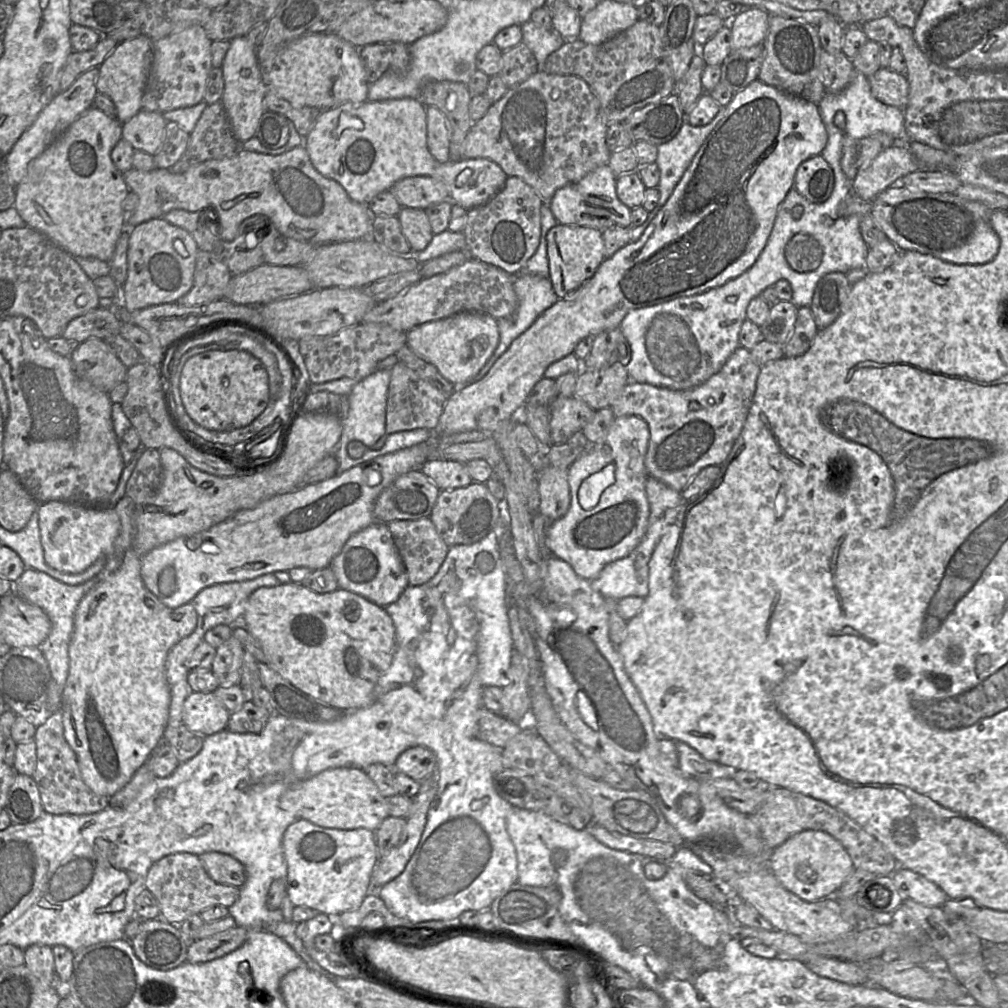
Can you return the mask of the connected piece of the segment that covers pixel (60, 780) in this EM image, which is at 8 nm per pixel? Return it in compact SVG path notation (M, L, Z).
M60 711L54 712L36 728L34 741L37 760L32 777L40 793L43 811L55 815L88 815L108 806L110 797L96 794L83 781L76 754L64 737Z

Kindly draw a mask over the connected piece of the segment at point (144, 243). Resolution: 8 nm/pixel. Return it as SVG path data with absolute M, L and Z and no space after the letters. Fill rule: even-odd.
M164 218L152 219L129 230L127 251L127 278L120 287L119 299L130 313L160 304L175 303L187 294L194 283L199 248L189 232L173 225ZM180 239L187 251L187 257L182 257L173 248L173 241Z

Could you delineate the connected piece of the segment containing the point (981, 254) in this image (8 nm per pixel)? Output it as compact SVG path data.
M898 184L873 199L870 216L901 252L919 252L955 264L983 264L997 255L1000 246L999 236L990 223L991 213L983 204L961 198L956 193L926 193Z

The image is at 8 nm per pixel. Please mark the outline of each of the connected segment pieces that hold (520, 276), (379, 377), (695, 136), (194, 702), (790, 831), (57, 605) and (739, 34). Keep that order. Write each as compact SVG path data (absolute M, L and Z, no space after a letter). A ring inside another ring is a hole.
M518 273L515 277L514 290L518 298L517 310L511 316L496 319L499 329L499 343L474 380L482 379L511 343L559 299L549 277L537 274Z
M391 369L376 370L369 376L356 381L348 394L349 409L347 416L342 419L341 437L333 452L338 461L337 474L378 456L427 441L431 437L431 430L424 428L387 432L386 403L391 373Z
M721 107L720 111L716 114L712 121L704 126L692 126L686 120L673 139L657 146L658 156L655 163L657 164L660 171L660 182L658 185L658 190L660 192L659 204L652 212L649 213L647 220L642 225L640 225L639 227L631 227L631 242L637 241L643 235L646 228L656 218L659 211L666 204L666 202L674 192L676 186L682 179L685 171L690 166L701 145L719 123L719 121L723 118L724 110L725 107Z
M191 692L183 704L182 724L202 736L210 736L227 728L230 715L213 692Z
M765 787L765 791L765 802L751 814L751 817L759 826L768 850L771 851L798 832L822 830L841 842L852 859L854 869L862 869L877 876L889 876L897 869L896 859L892 854L875 837L837 808L787 788Z
M25 568L22 575L14 583L14 592L23 597L28 602L39 606L48 615L52 628L48 637L38 648L43 653L48 662L51 677L61 687L64 688L69 673L69 644L74 628L74 616L79 602L84 595L95 585L103 580L103 572L101 571L92 579L78 584L68 585L48 574L35 570L33 568Z
M744 7L730 20L731 51L762 44L769 28L769 14L760 8Z

